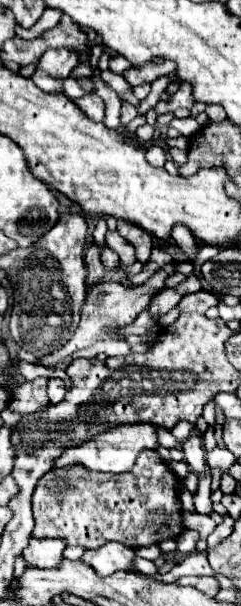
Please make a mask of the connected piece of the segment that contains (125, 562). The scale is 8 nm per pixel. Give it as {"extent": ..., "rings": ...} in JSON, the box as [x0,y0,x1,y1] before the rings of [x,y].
{"extent":[81,541,135,575],"rings":[[[111,541],[99,549],[85,551],[81,561],[91,565],[99,575],[111,575],[117,571],[129,571],[133,567],[133,557],[135,557],[133,549]]]}

